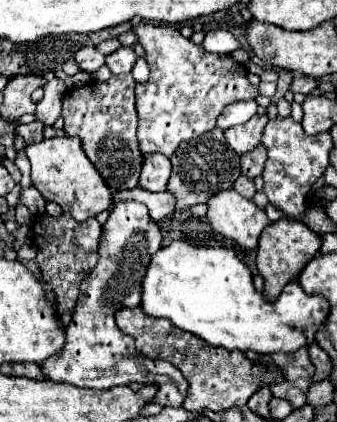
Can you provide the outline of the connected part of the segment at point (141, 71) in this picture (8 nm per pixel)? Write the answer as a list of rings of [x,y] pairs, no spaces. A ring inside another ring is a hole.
[[[143,57],[137,59],[137,67],[133,67],[133,77],[135,77],[137,83],[147,83],[149,67],[147,67],[147,61]]]

